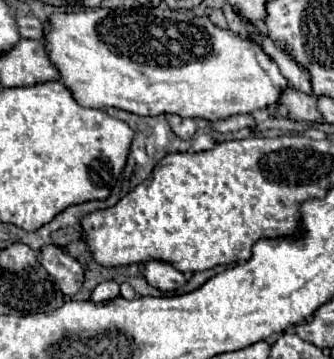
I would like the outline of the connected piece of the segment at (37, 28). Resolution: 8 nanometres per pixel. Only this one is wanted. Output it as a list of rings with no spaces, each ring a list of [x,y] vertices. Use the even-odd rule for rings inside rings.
[[[18,17],[16,25],[18,25],[20,35],[26,37],[26,39],[40,39],[42,37],[44,23],[40,19],[36,19],[36,17]]]

